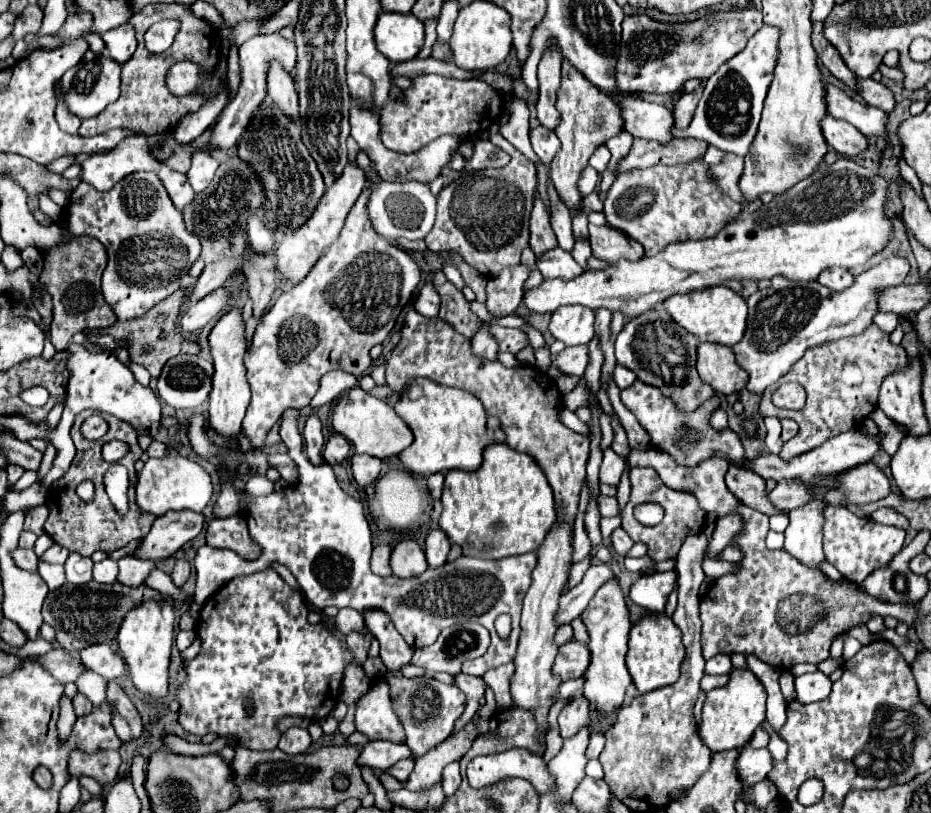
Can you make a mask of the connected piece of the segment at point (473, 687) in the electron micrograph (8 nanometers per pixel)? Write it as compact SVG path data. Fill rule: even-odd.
M457 674L457 676L453 676L453 680L455 680L453 684L459 686L459 690L465 692L465 696L467 696L467 708L465 708L461 720L455 724L455 732L457 732L479 710L479 702L477 700L485 694L485 684L483 684L481 676L469 676L469 674Z

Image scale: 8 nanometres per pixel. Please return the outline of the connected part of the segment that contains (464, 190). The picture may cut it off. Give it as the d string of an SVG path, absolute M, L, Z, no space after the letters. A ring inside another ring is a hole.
M497 126L491 128L491 142L505 150L511 162L499 170L469 170L445 186L437 196L437 220L425 236L429 250L453 250L487 278L497 276L507 266L519 264L521 252L529 244L529 214L537 184L535 164L511 146L497 132Z

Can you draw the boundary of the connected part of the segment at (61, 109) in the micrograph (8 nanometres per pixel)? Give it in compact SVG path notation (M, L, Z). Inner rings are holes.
M57 80L55 82L55 96L57 96L57 110L55 110L55 116L57 116L57 122L59 126L69 132L69 134L77 134L79 126L81 126L81 120L77 116L73 116L67 108L65 108L65 92L61 90L61 82Z

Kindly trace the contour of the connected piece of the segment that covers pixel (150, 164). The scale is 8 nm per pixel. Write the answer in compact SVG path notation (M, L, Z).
M125 138L119 146L109 152L91 154L81 162L81 182L91 184L95 190L105 192L113 188L121 178L137 170L157 170L161 164L151 154L153 138Z

